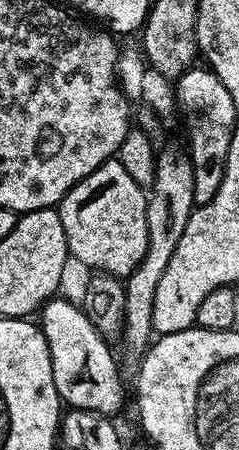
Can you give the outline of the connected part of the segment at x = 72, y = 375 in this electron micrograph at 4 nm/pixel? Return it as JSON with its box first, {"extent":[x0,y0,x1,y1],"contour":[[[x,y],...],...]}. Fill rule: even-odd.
{"extent":[42,298,124,417],"contour":[[[53,298],[44,305],[42,331],[52,359],[54,386],[61,401],[69,409],[81,412],[98,412],[111,417],[124,404],[124,386],[116,370],[116,360],[108,349],[109,341],[96,332],[79,303]]]}

